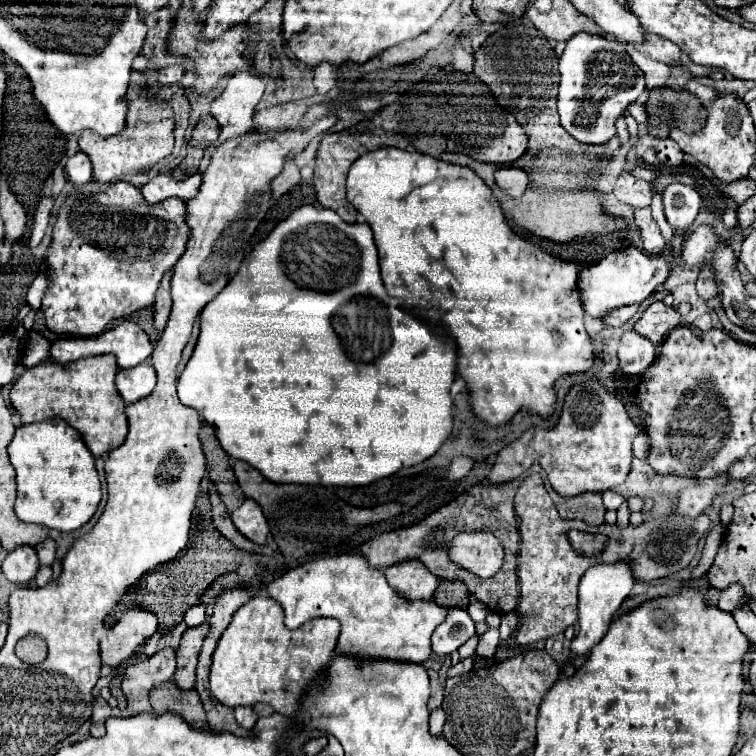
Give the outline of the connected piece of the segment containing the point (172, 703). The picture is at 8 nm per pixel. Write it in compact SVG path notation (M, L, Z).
M166 682L160 688L154 688L150 694L150 702L156 714L174 712L182 716L192 728L204 730L206 728L206 714L196 690L184 692L174 682Z

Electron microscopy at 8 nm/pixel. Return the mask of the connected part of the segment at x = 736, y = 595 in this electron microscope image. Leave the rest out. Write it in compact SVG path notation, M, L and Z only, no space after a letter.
M734 584L734 586L730 586L728 590L724 590L724 592L720 594L718 608L720 608L720 610L726 610L726 612L732 612L734 608L738 608L738 606L742 606L742 604L748 604L746 598L748 598L748 596L744 594L744 590Z

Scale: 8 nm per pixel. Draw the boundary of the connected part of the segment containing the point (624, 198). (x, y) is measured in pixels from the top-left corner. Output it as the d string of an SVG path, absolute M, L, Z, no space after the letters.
M622 174L614 186L614 196L632 208L646 208L652 204L652 186L632 174Z

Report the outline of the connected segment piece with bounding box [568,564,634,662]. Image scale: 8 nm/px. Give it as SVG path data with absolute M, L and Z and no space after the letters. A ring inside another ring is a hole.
M594 564L586 570L586 574L580 580L580 602L578 602L578 636L570 644L570 656L568 662L572 662L576 656L588 654L608 632L608 626L612 622L614 612L620 608L620 604L628 598L630 590L634 586L634 576L628 564Z

